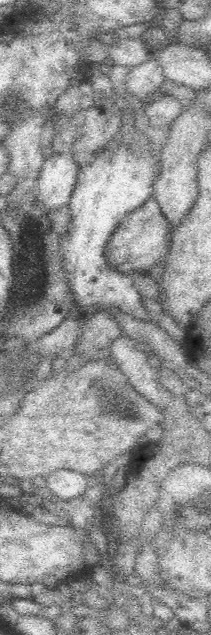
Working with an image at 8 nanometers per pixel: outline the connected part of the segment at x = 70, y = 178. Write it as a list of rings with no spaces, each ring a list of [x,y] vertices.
[[[48,153],[35,187],[35,202],[43,204],[48,211],[68,205],[77,183],[78,167],[69,153]]]

